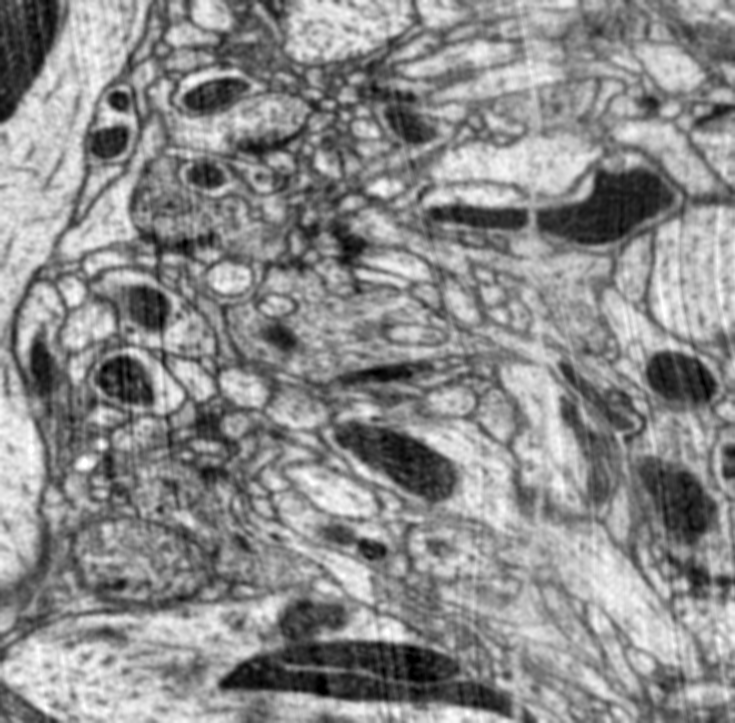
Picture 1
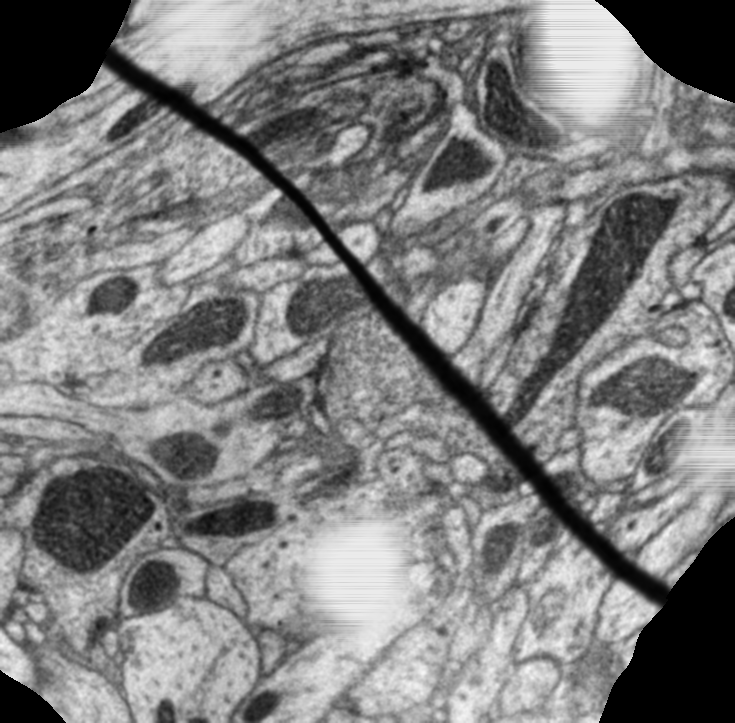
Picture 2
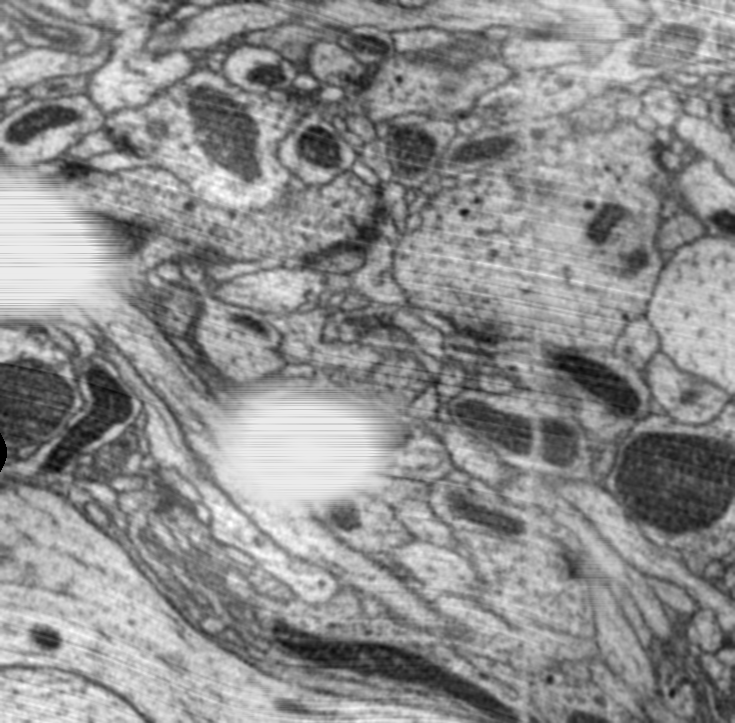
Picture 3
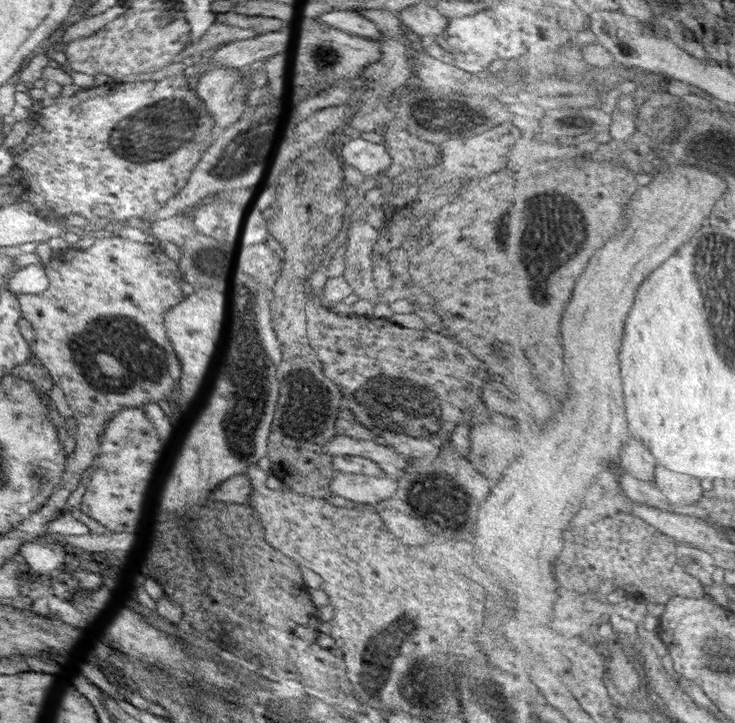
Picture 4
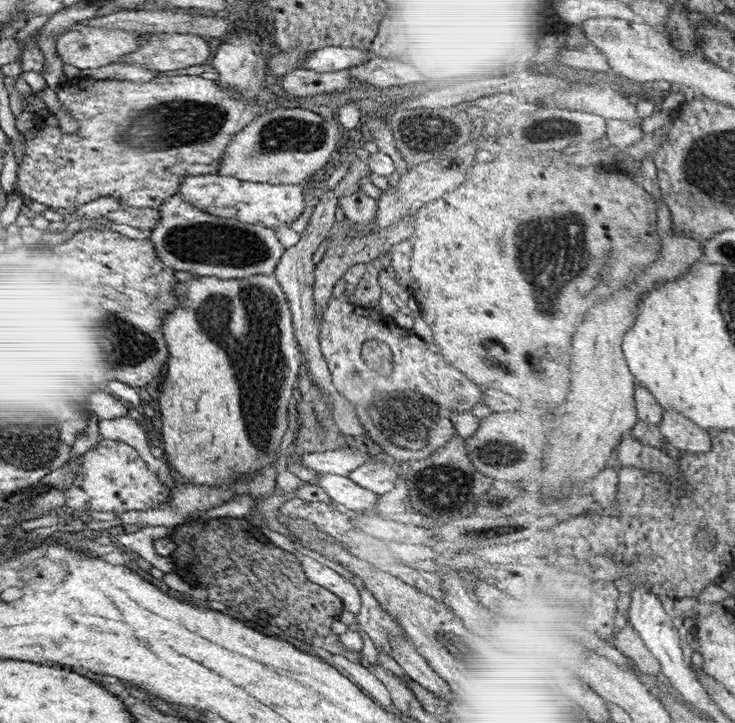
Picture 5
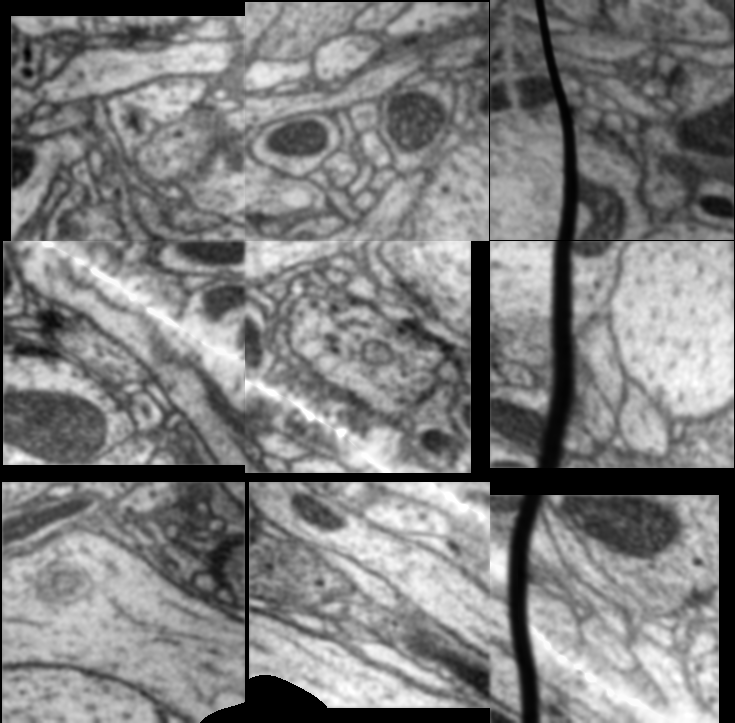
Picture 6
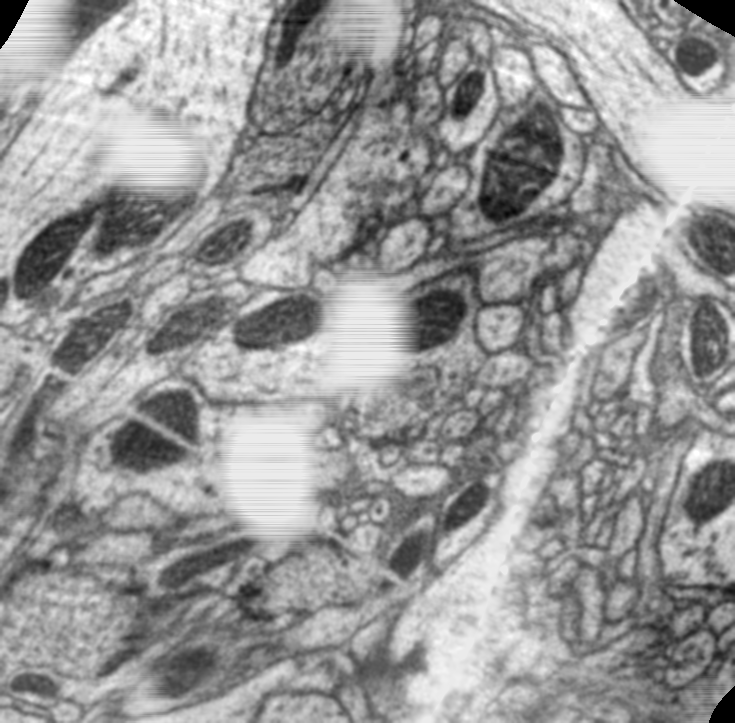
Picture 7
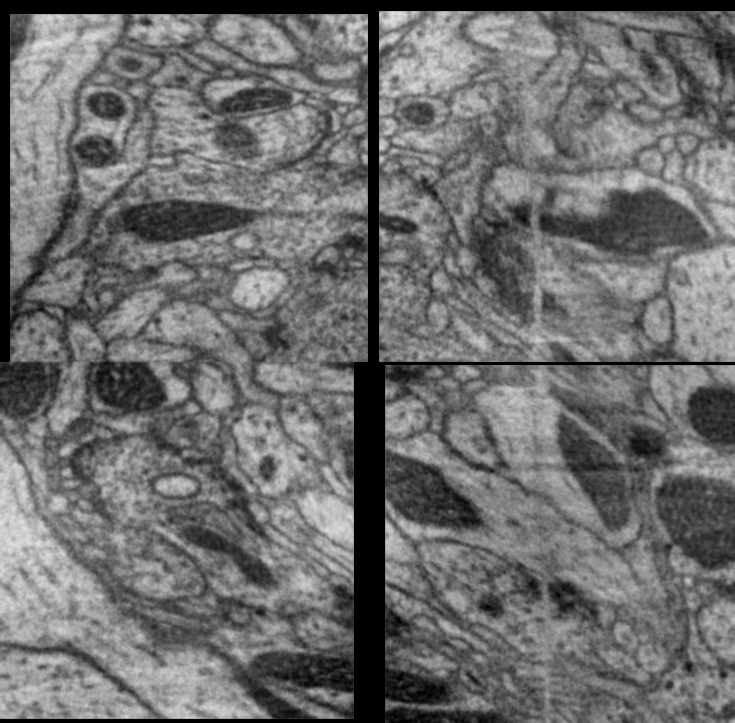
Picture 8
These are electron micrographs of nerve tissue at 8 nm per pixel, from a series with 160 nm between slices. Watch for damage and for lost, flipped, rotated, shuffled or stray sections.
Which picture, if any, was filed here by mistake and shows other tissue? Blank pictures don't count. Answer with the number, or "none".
none

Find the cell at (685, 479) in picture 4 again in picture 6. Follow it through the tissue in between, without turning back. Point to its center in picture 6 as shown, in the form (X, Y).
(646, 431)

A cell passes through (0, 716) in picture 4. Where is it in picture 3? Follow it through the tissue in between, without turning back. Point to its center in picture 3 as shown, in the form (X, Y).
(54, 722)

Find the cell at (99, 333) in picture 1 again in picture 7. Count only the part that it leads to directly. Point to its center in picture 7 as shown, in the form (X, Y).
(514, 71)

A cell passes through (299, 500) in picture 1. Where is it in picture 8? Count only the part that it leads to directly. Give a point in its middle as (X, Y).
(416, 586)

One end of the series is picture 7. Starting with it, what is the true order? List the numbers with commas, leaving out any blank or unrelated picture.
7, 1, 8, 2, 3, 6, 5, 4

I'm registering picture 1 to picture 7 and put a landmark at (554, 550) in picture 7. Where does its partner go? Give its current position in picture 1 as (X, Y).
(441, 112)

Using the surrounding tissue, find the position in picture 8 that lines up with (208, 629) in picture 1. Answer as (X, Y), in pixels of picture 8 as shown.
(188, 632)

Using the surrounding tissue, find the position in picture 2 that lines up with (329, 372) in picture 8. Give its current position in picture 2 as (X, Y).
(347, 323)

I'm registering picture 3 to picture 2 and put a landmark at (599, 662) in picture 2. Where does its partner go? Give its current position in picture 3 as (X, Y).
(449, 10)

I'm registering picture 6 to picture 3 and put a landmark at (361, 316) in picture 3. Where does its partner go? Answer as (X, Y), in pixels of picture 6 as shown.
(346, 292)

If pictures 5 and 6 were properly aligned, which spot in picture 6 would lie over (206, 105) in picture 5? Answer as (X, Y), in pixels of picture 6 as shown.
(211, 134)

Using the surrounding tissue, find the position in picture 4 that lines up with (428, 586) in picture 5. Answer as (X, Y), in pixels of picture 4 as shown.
(420, 592)

